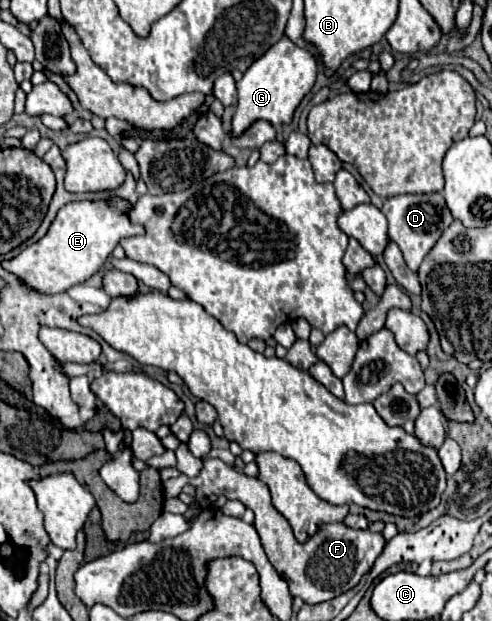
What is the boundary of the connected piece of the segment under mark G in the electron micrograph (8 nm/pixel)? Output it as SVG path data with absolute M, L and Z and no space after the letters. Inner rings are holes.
M282 37L276 45L272 45L260 59L256 59L242 79L236 83L238 87L238 107L232 117L230 137L240 137L252 123L264 119L274 125L288 125L294 117L296 107L302 97L312 89L316 79L316 59L310 51L294 45L288 37Z

